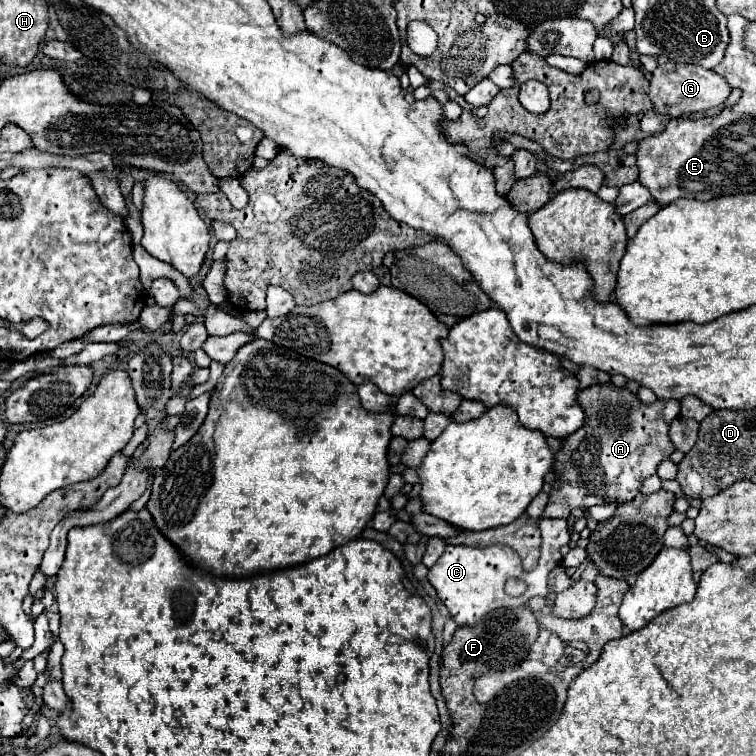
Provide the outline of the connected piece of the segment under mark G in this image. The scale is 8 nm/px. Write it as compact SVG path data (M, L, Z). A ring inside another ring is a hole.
M669 62L665 66L657 66L649 80L649 96L653 102L653 110L665 116L683 116L693 112L703 112L715 106L723 106L731 86L713 70L705 70L695 64L677 64Z

